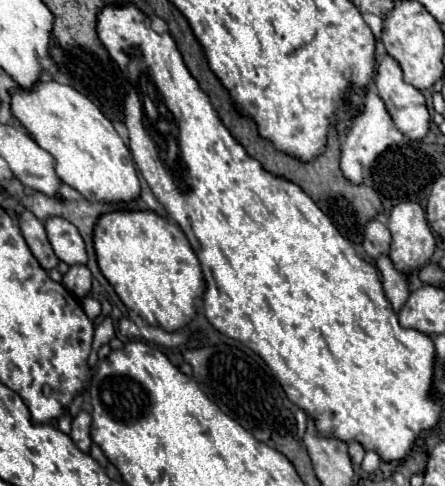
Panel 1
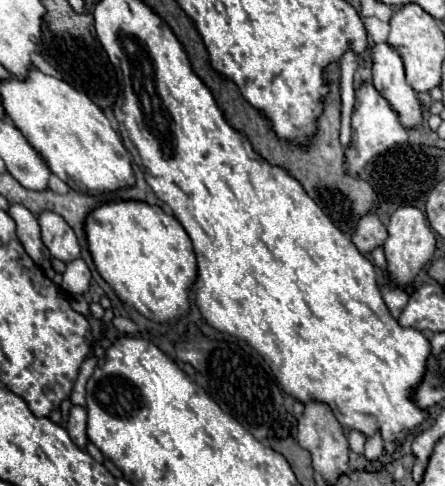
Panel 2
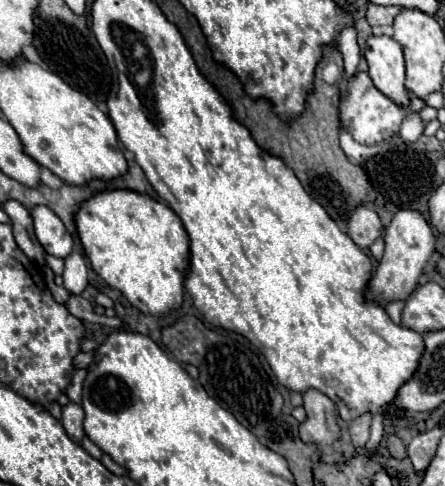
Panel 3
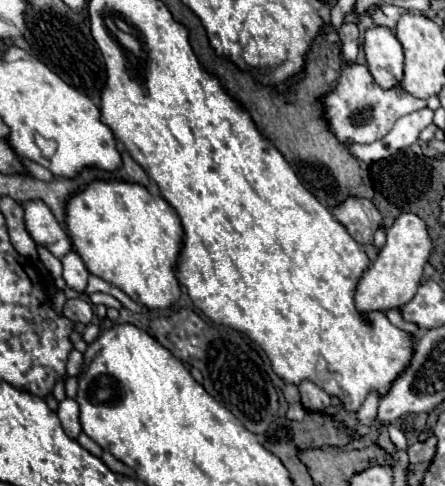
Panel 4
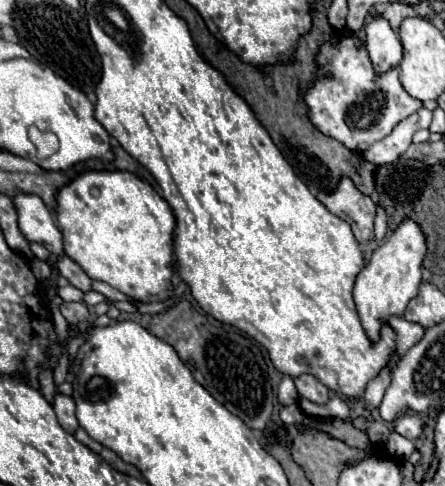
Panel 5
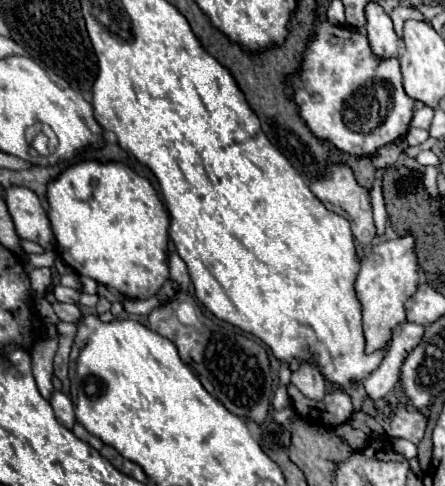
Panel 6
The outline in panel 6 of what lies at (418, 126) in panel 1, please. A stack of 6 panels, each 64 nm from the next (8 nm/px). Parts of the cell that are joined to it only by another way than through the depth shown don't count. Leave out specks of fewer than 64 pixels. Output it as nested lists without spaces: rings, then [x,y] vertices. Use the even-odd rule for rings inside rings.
[[[376,2],[368,4],[366,8],[366,30],[368,30],[368,42],[378,60],[386,58],[398,58],[398,36],[392,28],[390,16],[384,12],[382,6]]]

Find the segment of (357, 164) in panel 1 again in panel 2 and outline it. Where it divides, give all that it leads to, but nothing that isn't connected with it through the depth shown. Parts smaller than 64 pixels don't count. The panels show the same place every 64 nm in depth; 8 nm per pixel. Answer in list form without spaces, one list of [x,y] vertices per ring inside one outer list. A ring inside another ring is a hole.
[[[372,84],[360,86],[356,90],[356,106],[354,106],[354,116],[352,116],[352,138],[350,138],[350,146],[346,148],[346,158],[344,158],[346,172],[350,176],[358,176],[374,156],[406,140],[408,140],[408,132],[396,120],[396,112],[392,112],[390,104],[376,92]]]

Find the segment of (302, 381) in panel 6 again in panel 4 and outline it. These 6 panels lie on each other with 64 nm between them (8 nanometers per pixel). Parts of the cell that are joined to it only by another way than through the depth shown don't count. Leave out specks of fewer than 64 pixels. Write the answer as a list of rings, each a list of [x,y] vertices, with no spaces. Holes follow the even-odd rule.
[[[308,380],[302,382],[298,388],[300,388],[302,404],[304,404],[304,408],[310,410],[310,412],[322,412],[326,406],[332,404],[332,398],[330,398],[322,388],[318,388],[316,384],[312,384],[312,382],[308,382]]]

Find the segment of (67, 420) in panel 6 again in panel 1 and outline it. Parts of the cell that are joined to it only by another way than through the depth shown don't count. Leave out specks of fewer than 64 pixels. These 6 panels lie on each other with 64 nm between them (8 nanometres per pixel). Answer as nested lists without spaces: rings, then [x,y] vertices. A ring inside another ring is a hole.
[[[80,412],[74,420],[72,420],[72,432],[70,432],[70,438],[72,442],[82,450],[82,452],[90,452],[90,444],[92,444],[92,438],[90,438],[90,426],[92,426],[92,416],[88,412]]]

